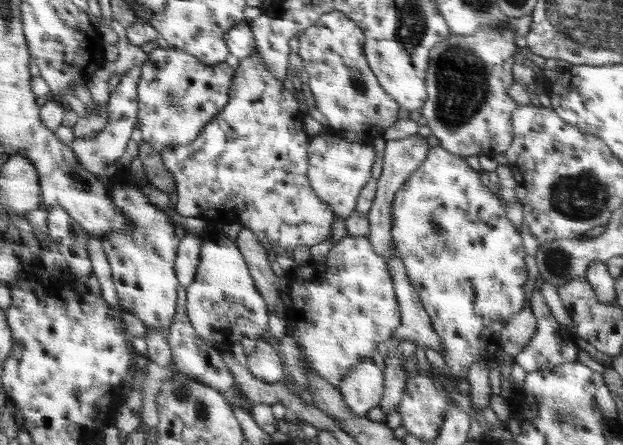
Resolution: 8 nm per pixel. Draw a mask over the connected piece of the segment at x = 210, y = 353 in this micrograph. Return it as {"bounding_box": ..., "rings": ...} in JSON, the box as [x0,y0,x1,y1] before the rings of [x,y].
{"bounding_box":[165,285,252,411],"rings":[[[180,285],[177,286],[177,295],[176,313],[174,314],[173,322],[165,332],[167,344],[171,349],[171,363],[174,365],[174,368],[176,368],[177,372],[186,374],[189,378],[194,378],[201,384],[218,390],[228,400],[230,405],[236,404],[236,406],[241,406],[243,409],[250,411],[252,405],[240,391],[239,385],[235,382],[234,376],[224,363],[221,354],[211,345],[208,345],[192,327],[186,309],[186,290]]]}

